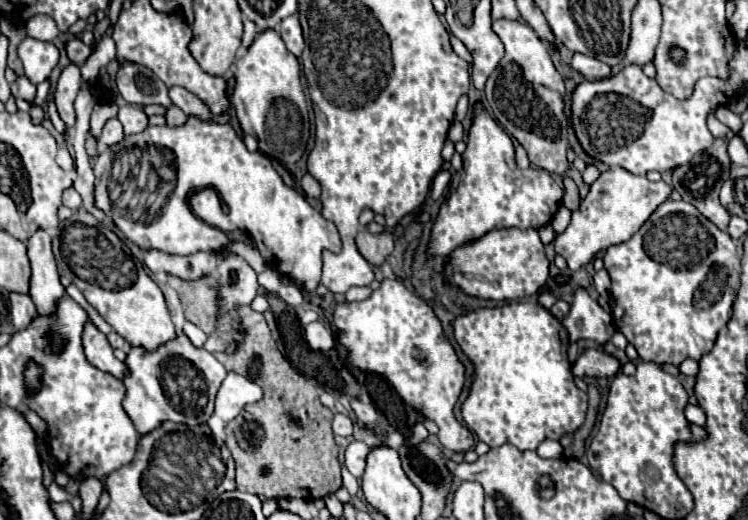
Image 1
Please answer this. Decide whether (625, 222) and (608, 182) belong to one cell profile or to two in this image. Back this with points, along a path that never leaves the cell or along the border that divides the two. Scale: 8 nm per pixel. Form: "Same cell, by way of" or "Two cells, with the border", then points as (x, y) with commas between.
Same cell, by way of (625, 202)

